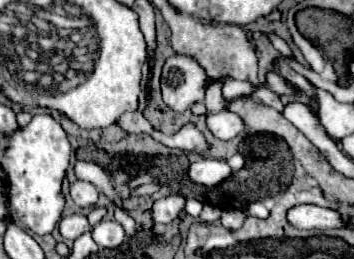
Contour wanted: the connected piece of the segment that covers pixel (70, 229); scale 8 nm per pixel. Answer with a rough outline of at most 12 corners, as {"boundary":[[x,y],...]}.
{"boundary":[[71,214],[61,218],[59,232],[75,240],[91,228],[87,216]]}

